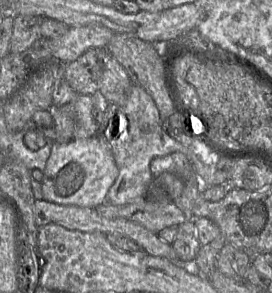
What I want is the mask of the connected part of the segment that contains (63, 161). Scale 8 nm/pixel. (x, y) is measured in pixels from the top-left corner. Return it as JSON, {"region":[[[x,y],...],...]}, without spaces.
{"region":[[[98,137],[74,138],[67,143],[54,142],[43,170],[43,200],[61,205],[95,208],[106,201],[108,190],[118,176],[111,148]]]}

